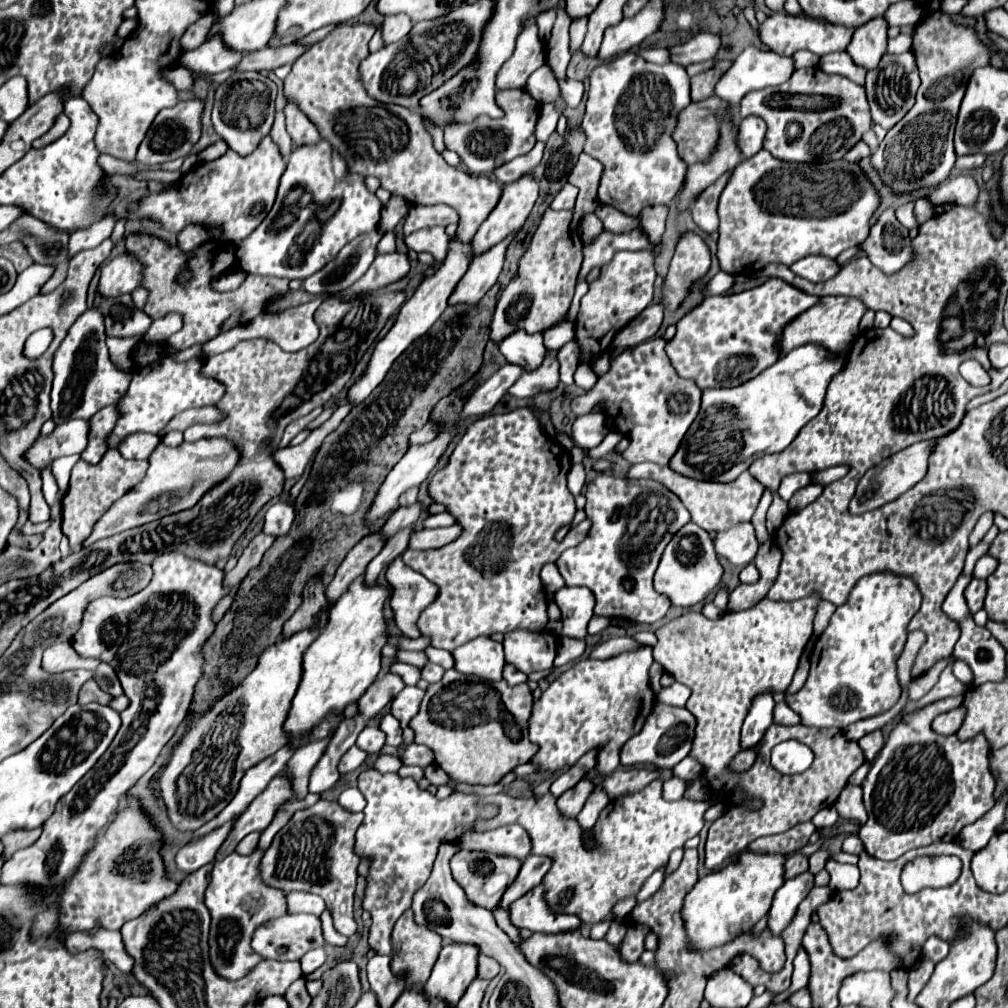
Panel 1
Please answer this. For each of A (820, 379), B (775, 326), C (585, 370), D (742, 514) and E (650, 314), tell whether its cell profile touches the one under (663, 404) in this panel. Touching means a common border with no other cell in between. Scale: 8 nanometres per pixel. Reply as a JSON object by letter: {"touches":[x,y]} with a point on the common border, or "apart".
{"A":{"touches":[688,429]},"B":{"touches":[676,371]},"C":{"touches":[594,384]},"D":{"touches":[650,462]},"E":{"touches":[638,343]}}

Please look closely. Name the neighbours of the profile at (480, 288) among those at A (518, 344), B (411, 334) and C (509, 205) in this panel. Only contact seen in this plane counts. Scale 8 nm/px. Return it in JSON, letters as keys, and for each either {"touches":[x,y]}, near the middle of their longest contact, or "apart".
{"A":"apart","B":{"touches":[458,282]},"C":{"touches":[492,245]}}

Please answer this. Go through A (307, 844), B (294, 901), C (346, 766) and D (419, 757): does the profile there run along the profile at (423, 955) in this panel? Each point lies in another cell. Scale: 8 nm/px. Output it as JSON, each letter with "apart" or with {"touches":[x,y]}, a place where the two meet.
{"A":"apart","B":"apart","C":"apart","D":"apart"}

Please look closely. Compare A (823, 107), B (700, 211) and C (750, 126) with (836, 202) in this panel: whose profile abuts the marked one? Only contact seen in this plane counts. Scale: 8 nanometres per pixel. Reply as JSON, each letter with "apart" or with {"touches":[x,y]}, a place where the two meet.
{"A":{"touches":[799,162]},"B":{"touches":[718,201]},"C":{"touches":[753,154]}}

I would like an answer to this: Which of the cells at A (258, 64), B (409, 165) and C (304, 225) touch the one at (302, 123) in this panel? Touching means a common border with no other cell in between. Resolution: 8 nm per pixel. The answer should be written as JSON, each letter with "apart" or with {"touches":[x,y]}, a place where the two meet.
{"A":"apart","B":{"touches":[307,117]},"C":{"touches":[307,144]}}

